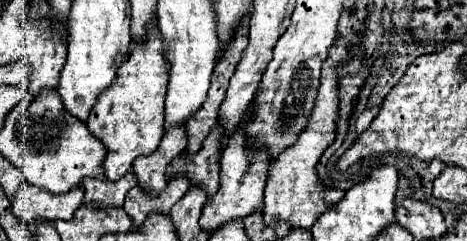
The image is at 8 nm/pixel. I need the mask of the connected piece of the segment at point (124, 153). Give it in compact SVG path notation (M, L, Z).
M154 25L152 29L148 29L148 37L142 45L130 45L128 57L124 59L116 81L110 85L110 89L104 89L100 93L86 121L88 131L98 137L108 151L102 163L106 179L118 181L130 171L136 157L152 155L158 149L162 139L166 85L168 63L162 57L162 37Z

